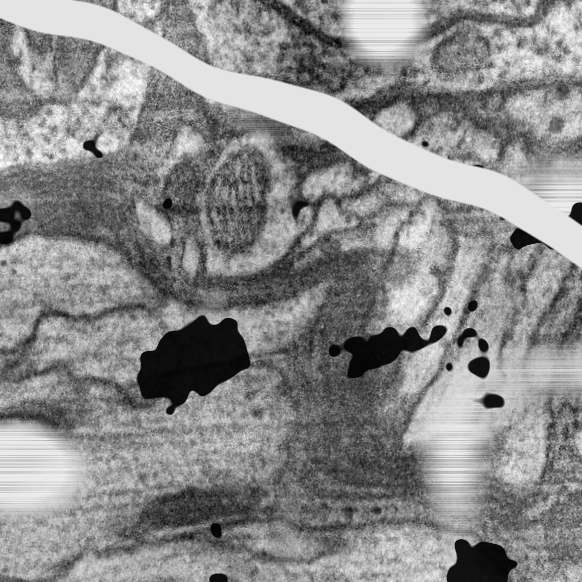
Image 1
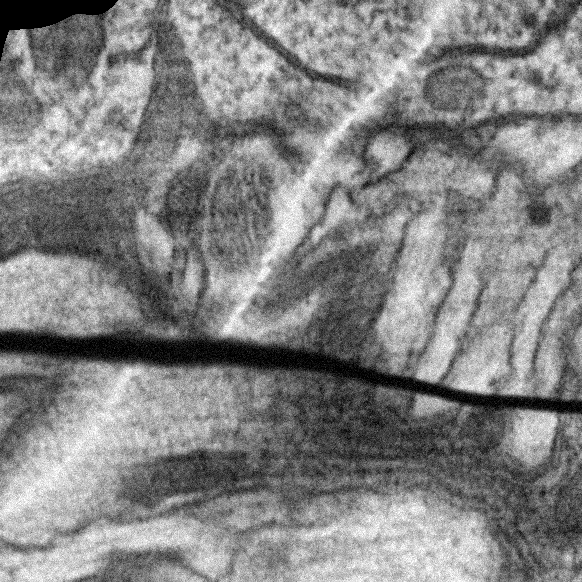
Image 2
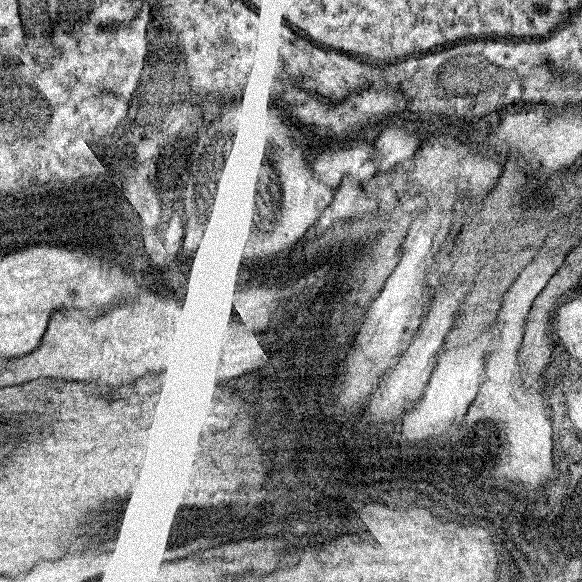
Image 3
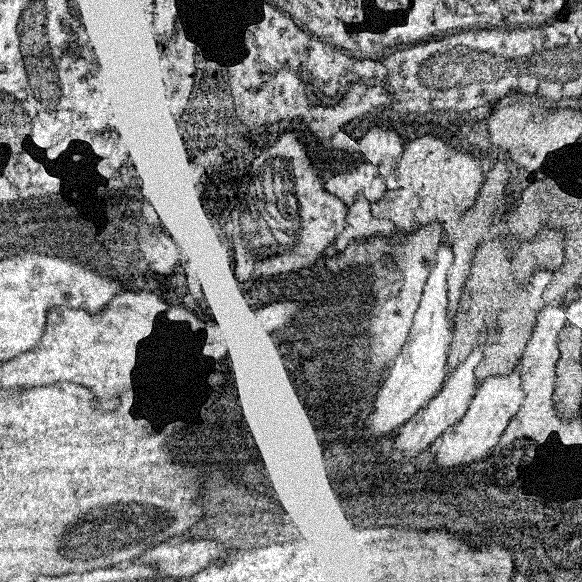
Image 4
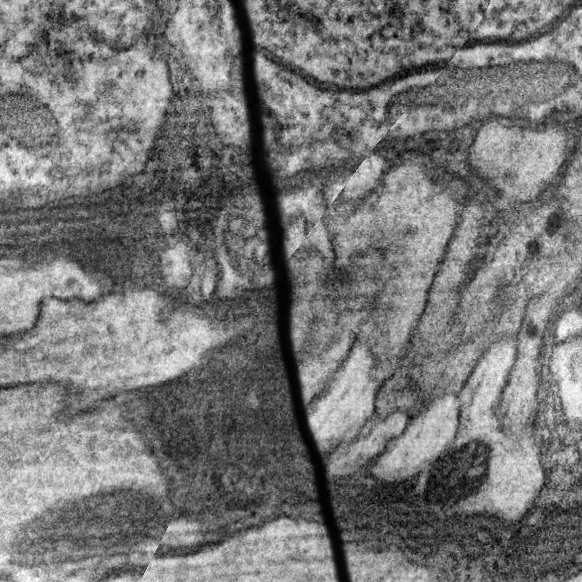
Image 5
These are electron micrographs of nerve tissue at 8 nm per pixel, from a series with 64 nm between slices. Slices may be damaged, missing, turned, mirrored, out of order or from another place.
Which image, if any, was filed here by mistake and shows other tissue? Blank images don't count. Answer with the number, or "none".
none

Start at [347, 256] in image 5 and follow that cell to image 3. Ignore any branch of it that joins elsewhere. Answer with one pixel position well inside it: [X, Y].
[443, 169]

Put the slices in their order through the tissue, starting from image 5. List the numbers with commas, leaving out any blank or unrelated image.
5, 4, 3, 2, 1

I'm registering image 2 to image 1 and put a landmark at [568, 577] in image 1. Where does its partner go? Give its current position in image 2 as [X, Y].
[578, 550]

